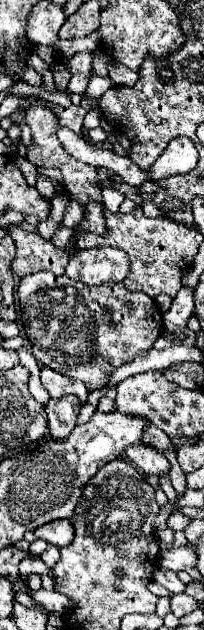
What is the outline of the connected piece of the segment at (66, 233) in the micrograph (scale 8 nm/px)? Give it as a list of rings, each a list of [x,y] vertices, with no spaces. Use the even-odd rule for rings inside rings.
[[[60,224],[58,228],[56,228],[56,234],[54,234],[54,238],[52,238],[52,242],[54,242],[54,246],[56,248],[64,248],[64,244],[68,244],[68,240],[72,238],[72,230],[70,228],[66,228],[64,224]]]

